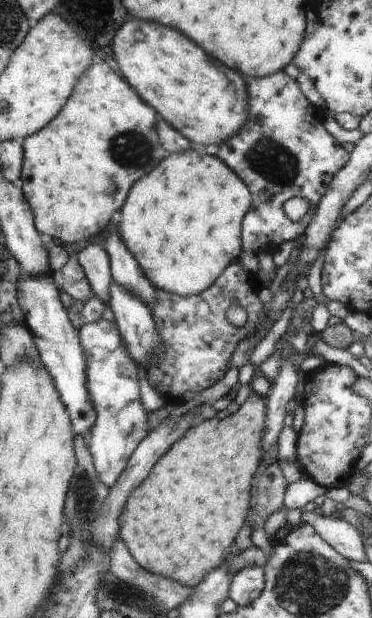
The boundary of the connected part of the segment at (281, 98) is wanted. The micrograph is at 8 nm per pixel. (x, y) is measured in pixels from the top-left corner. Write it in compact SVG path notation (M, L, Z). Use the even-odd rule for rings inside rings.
M283 71L267 77L245 76L244 78L248 91L247 121L235 135L231 135L227 141L219 143L216 156L231 171L235 172L235 175L245 183L252 195L251 207L241 221L242 251L249 251L249 253L257 255L260 253L273 254L281 243L293 241L304 235L309 223L313 221L321 197L329 189L337 171L341 167L345 167L349 161L350 152L325 130L324 114L305 97L296 79L289 77ZM291 197L301 197L301 199L309 201L309 211L301 221L293 222L285 215L283 205Z

